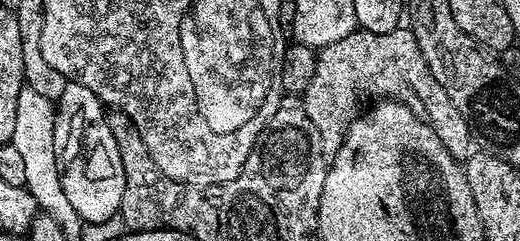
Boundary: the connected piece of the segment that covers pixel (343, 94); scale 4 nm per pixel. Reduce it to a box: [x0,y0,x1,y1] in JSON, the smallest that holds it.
[301,26,472,162]

